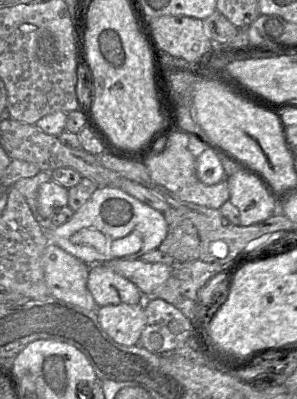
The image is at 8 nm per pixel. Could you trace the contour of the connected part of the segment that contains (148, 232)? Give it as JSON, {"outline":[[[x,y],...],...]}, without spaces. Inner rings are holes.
{"outline":[[[99,186],[84,205],[74,212],[64,224],[45,231],[49,243],[78,258],[86,264],[102,264],[112,259],[134,260],[143,254],[158,249],[167,236],[167,224],[163,212],[153,209],[119,187]]]}

